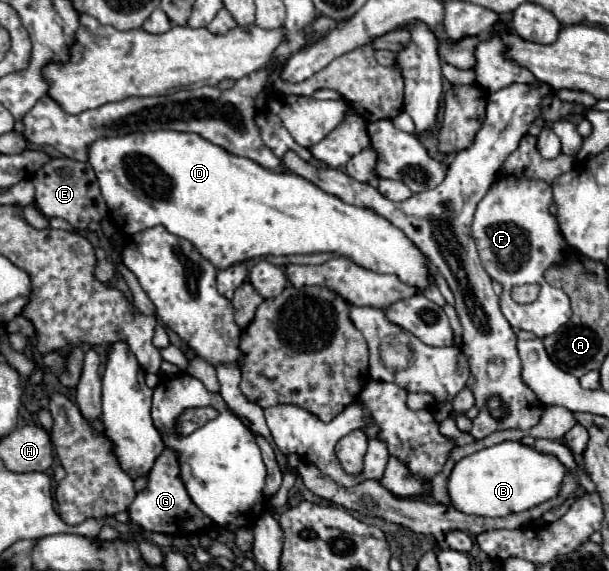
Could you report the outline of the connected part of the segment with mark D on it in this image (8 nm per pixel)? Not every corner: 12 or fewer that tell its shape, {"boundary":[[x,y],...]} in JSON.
{"boundary":[[189,132],[89,148],[123,236],[217,270],[333,252],[431,286],[389,220]]}

